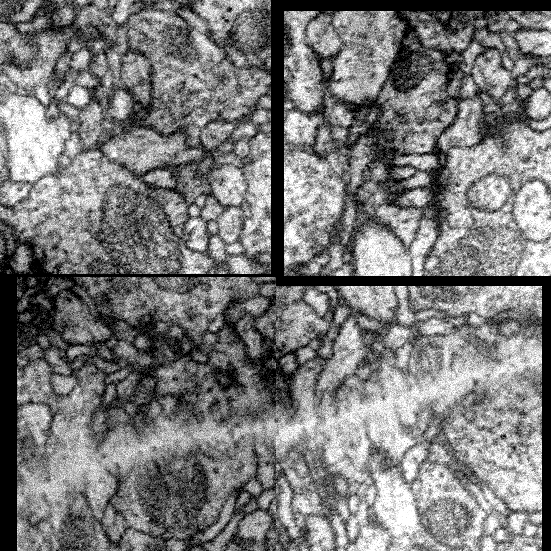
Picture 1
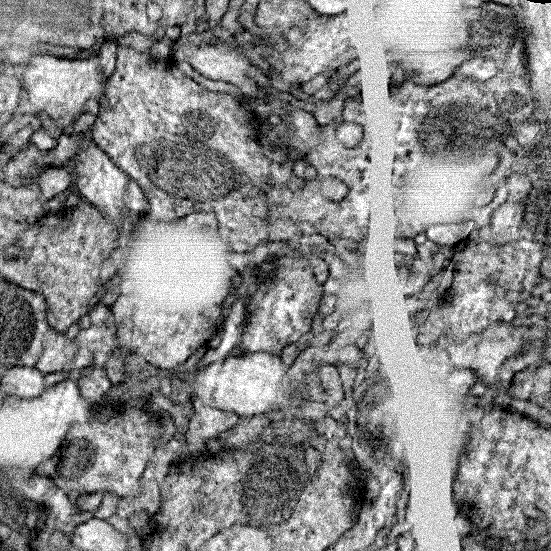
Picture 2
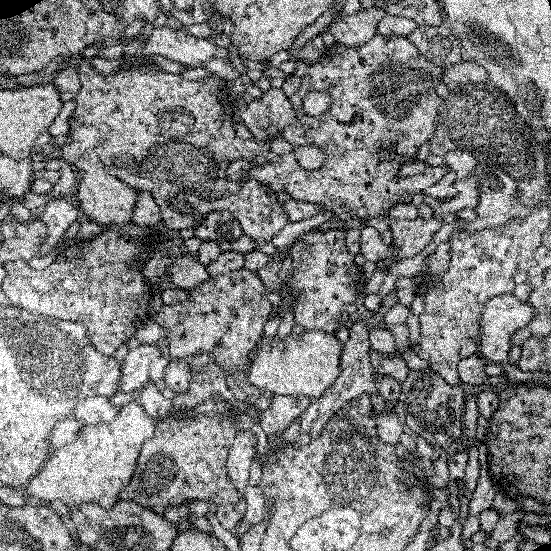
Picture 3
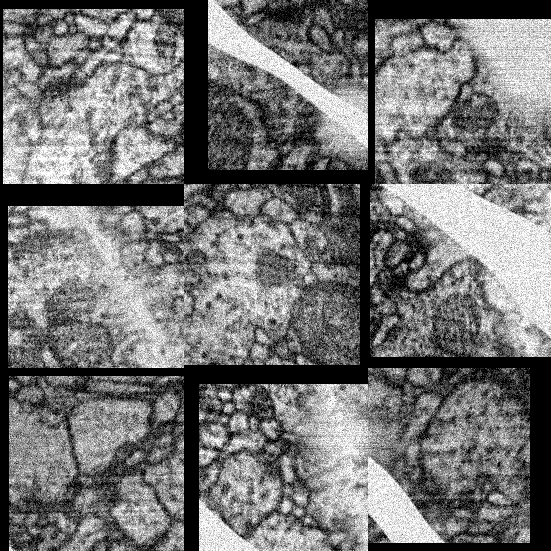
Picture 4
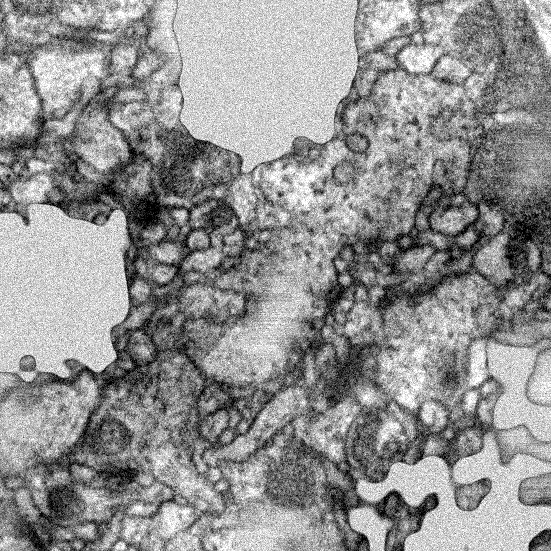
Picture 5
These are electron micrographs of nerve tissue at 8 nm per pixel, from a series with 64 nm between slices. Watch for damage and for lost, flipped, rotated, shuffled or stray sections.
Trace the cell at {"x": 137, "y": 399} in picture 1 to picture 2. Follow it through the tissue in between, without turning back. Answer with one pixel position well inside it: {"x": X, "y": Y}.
{"x": 328, "y": 112}

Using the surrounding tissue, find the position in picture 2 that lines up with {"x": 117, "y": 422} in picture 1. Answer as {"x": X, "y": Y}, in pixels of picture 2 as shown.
{"x": 353, "y": 76}

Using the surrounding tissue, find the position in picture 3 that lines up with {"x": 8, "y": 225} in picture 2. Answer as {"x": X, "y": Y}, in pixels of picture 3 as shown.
{"x": 31, "y": 264}

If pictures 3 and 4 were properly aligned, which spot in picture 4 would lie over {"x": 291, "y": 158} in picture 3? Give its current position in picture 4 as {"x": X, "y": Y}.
{"x": 179, "y": 326}

